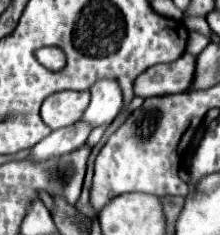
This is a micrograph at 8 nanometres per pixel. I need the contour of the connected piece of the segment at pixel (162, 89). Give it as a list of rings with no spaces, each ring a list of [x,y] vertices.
[[[184,53],[178,61],[154,65],[152,69],[146,69],[136,79],[134,93],[140,97],[152,97],[152,95],[168,95],[168,93],[180,93],[188,91],[196,73],[196,57],[192,53]]]

